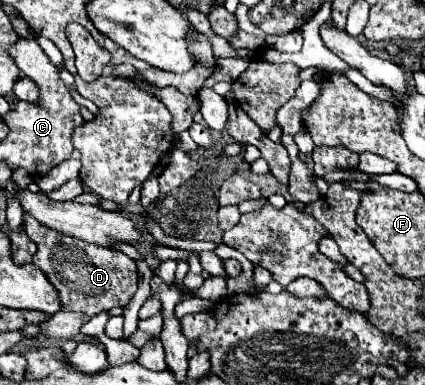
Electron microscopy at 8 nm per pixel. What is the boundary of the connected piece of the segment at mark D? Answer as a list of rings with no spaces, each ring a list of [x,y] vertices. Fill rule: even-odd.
[[[23,214],[23,228],[27,236],[37,244],[37,252],[33,256],[33,264],[53,282],[59,290],[63,310],[83,312],[87,316],[97,316],[103,310],[111,310],[115,306],[127,306],[133,298],[139,282],[137,264],[119,250],[101,248],[95,244],[81,242],[77,238],[63,236],[41,222],[37,222],[31,214]]]

